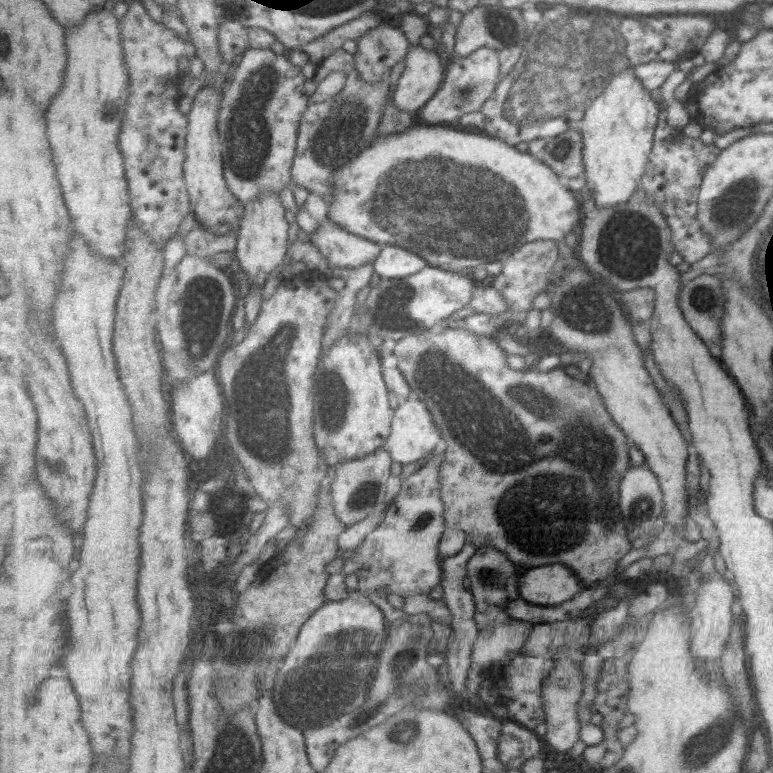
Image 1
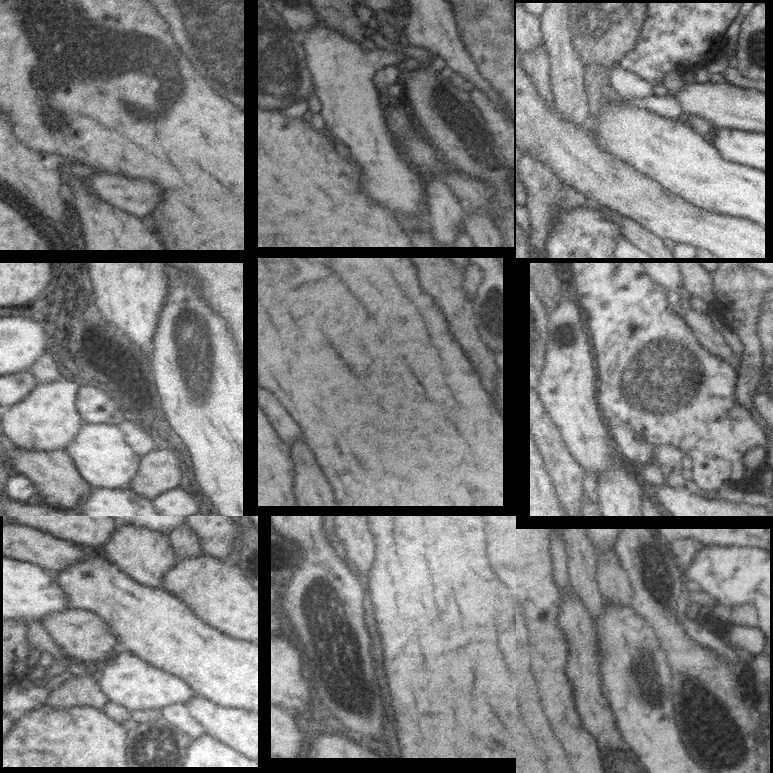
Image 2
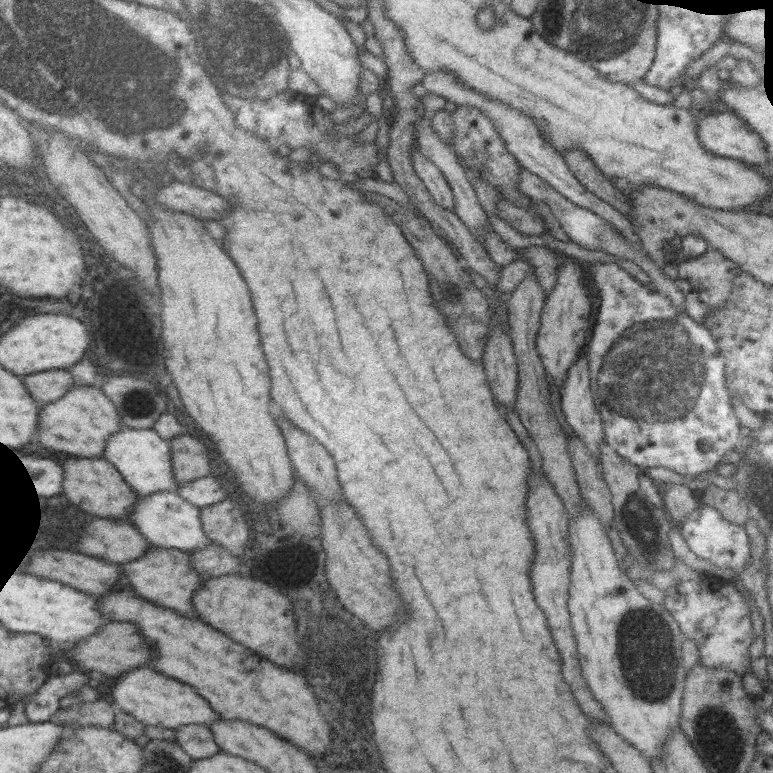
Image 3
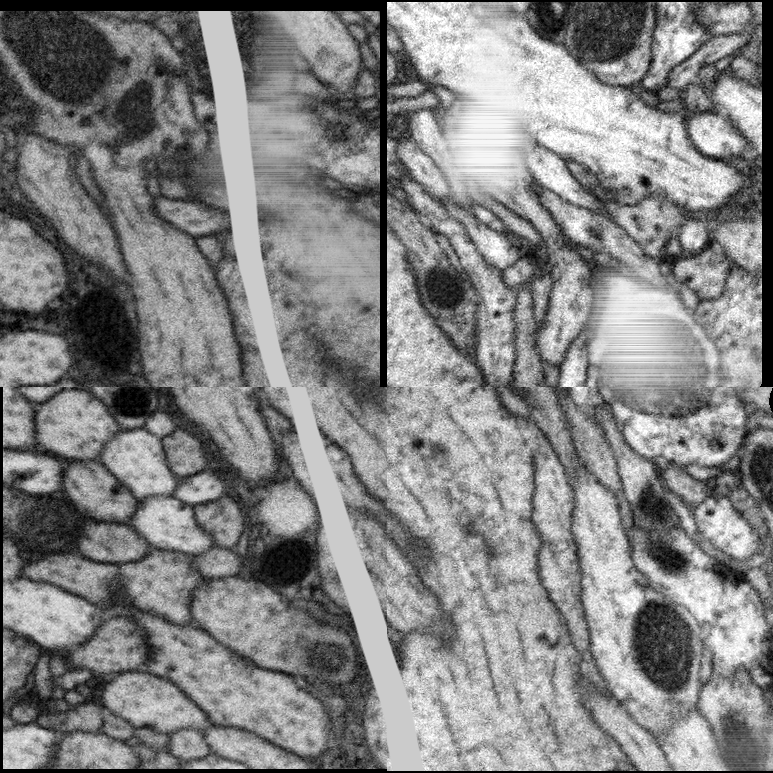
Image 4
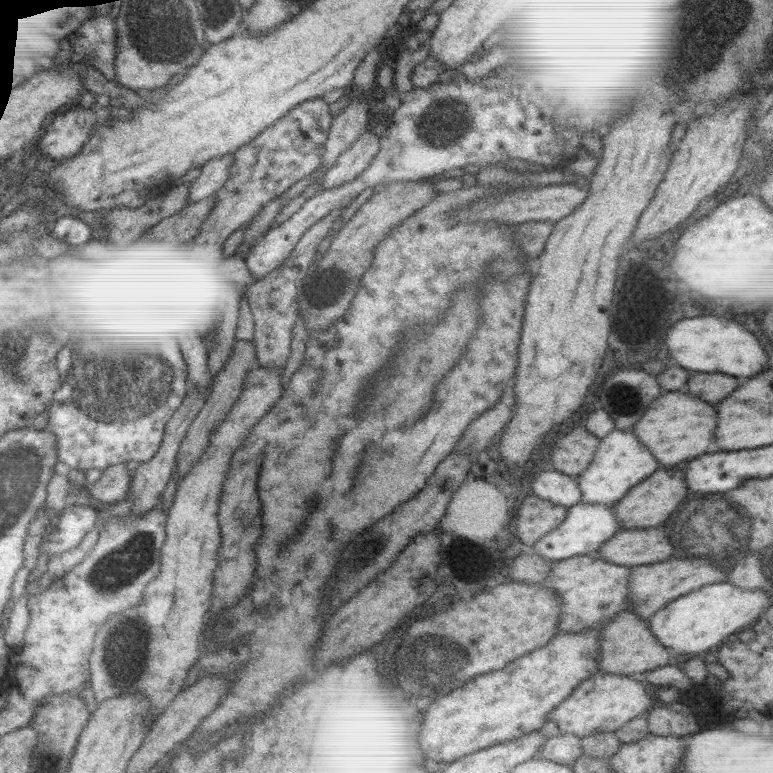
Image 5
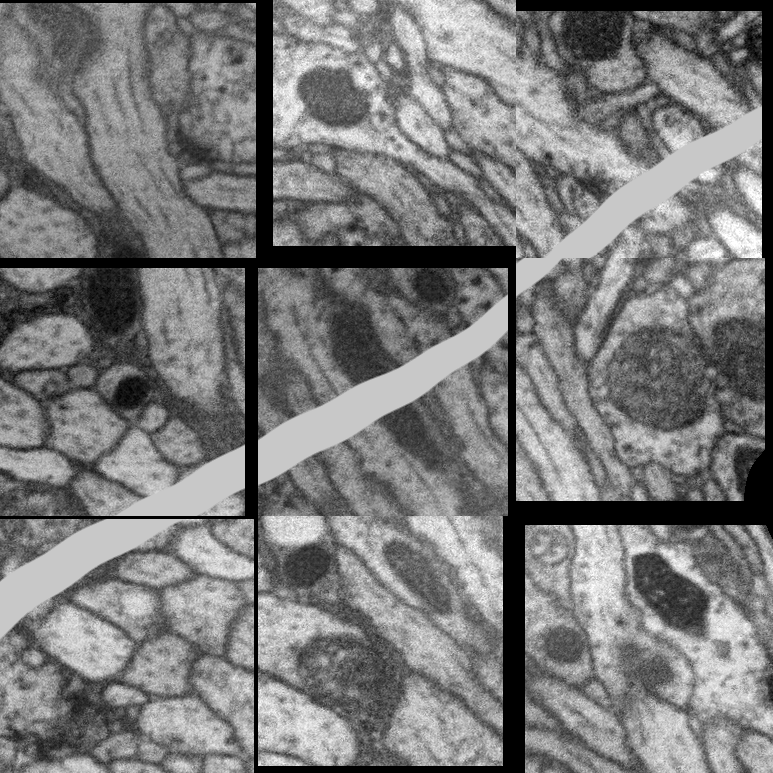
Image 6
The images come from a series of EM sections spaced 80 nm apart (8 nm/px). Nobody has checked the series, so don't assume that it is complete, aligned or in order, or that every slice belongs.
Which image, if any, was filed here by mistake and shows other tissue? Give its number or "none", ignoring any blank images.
1

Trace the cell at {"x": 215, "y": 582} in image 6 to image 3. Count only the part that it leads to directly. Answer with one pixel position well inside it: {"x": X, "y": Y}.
{"x": 165, "y": 576}

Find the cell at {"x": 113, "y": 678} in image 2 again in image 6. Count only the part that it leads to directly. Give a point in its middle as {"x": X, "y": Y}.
{"x": 187, "y": 724}

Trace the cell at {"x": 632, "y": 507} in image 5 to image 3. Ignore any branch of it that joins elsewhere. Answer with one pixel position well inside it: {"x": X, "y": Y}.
{"x": 99, "y": 489}

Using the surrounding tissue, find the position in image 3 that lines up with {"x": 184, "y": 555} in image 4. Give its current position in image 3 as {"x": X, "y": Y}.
{"x": 196, "y": 556}

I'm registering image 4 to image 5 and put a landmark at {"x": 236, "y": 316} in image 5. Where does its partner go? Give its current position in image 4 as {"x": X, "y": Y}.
{"x": 532, "y": 315}

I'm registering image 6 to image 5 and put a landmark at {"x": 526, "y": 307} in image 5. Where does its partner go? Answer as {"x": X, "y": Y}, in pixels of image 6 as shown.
{"x": 223, "y": 302}

